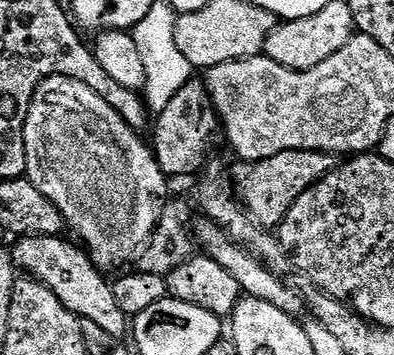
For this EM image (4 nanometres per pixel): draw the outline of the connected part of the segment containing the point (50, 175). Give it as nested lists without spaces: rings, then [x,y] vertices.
[[[50,76],[48,80],[40,80],[39,88],[33,94],[33,100],[29,106],[29,114],[25,118],[25,126],[23,127],[23,163],[25,165],[26,179],[30,180],[33,186],[37,186],[37,190],[45,196],[53,204],[57,206],[57,210],[61,214],[64,225],[76,236],[74,239],[85,249],[87,256],[90,257],[91,263],[99,270],[108,270],[107,268],[122,269],[126,260],[134,261],[136,257],[142,253],[145,245],[150,241],[152,233],[155,232],[159,224],[159,218],[163,215],[165,207],[165,199],[163,195],[167,192],[168,177],[164,176],[161,166],[154,158],[152,149],[143,145],[143,140],[136,129],[128,126],[119,114],[114,112],[109,106],[109,102],[105,102],[105,98],[101,98],[101,94],[97,94],[93,90],[89,90],[89,86],[85,86],[85,82],[77,82],[73,78],[65,78],[64,76]]]

